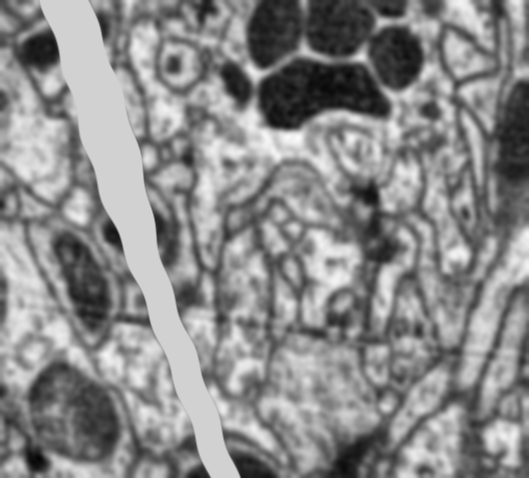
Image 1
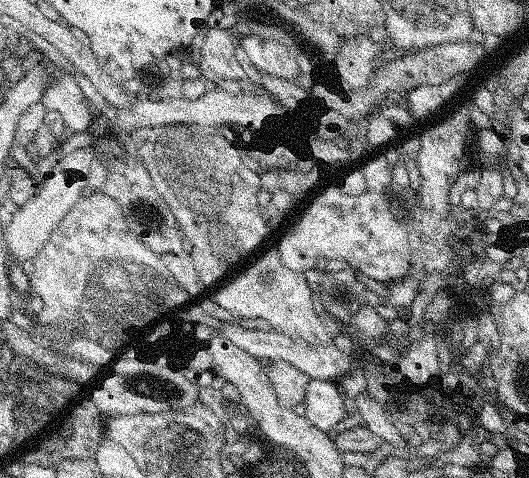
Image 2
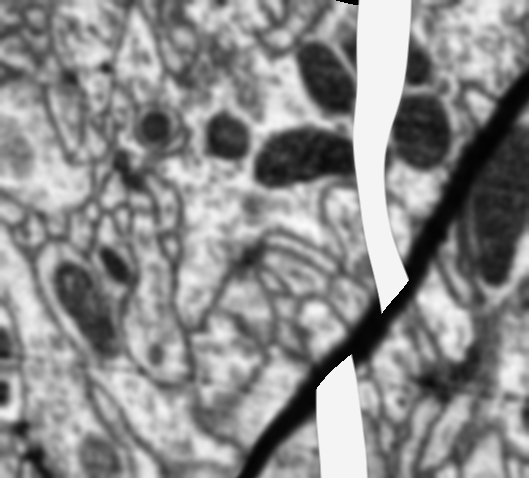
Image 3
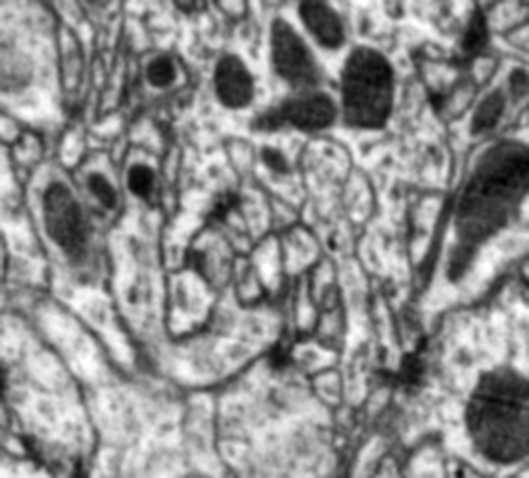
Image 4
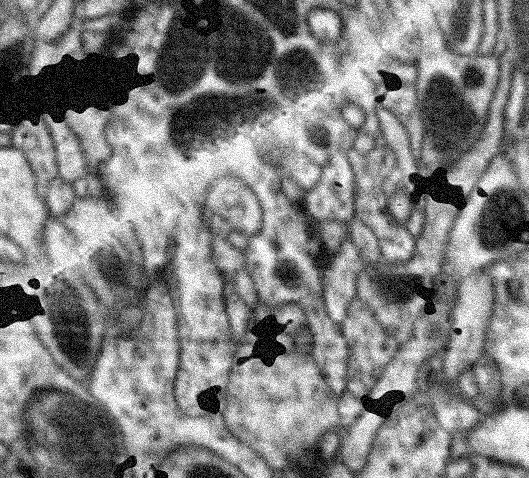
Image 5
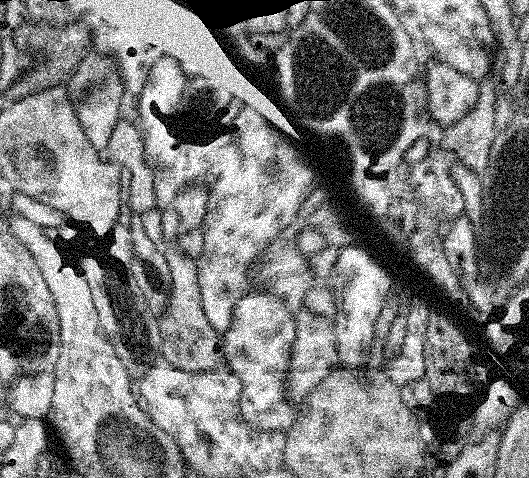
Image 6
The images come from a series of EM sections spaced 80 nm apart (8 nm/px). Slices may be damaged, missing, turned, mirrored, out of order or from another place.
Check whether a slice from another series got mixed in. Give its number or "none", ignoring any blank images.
2

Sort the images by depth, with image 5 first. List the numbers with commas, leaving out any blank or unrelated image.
5, 1, 6, 3, 4

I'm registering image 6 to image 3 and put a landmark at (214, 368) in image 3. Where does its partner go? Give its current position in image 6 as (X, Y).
(247, 359)

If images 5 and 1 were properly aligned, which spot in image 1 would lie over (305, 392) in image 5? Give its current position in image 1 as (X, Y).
(345, 385)

